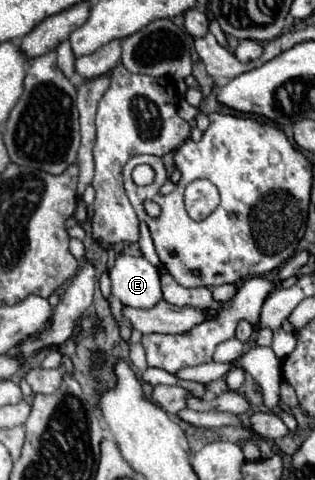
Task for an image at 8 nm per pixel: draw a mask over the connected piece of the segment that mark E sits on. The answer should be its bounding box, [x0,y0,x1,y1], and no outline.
[112,256,162,308]

